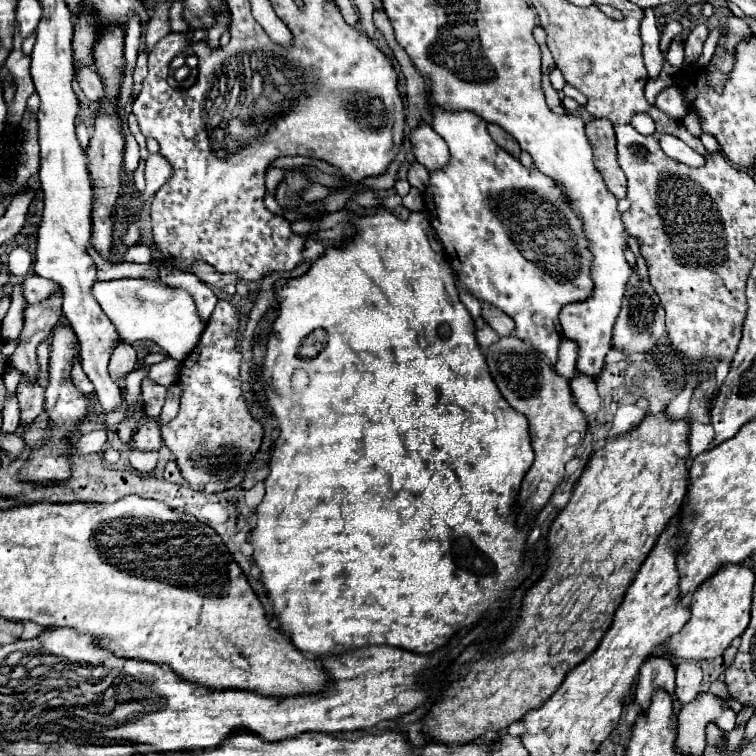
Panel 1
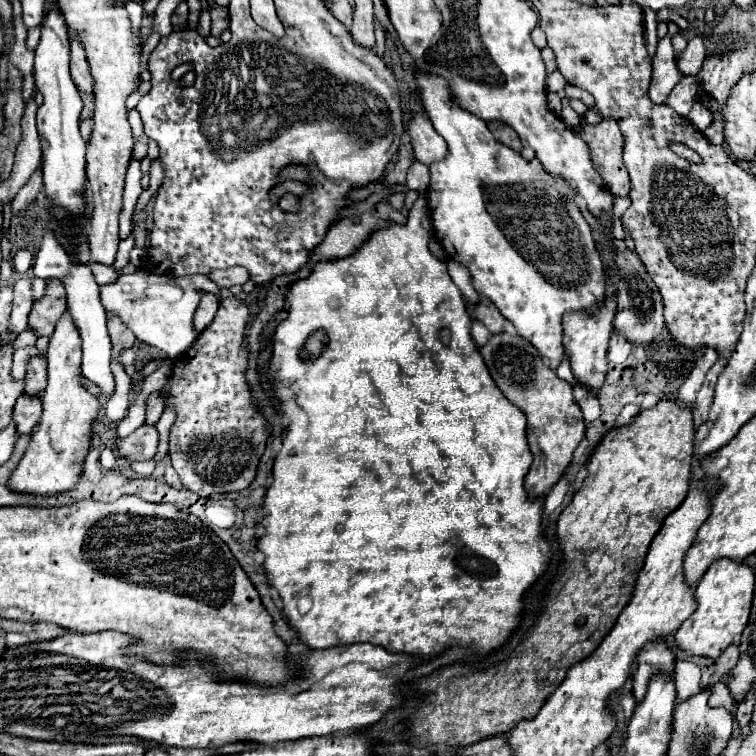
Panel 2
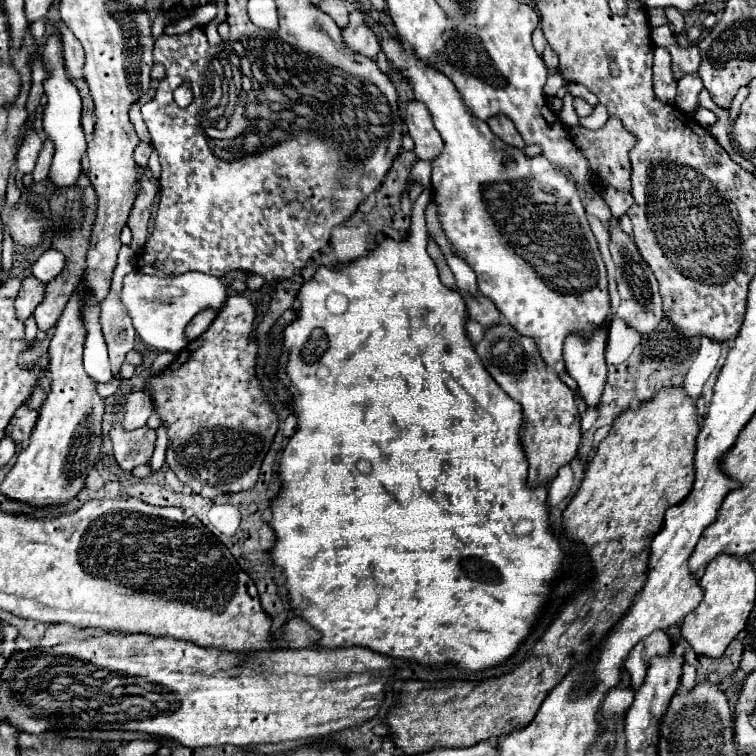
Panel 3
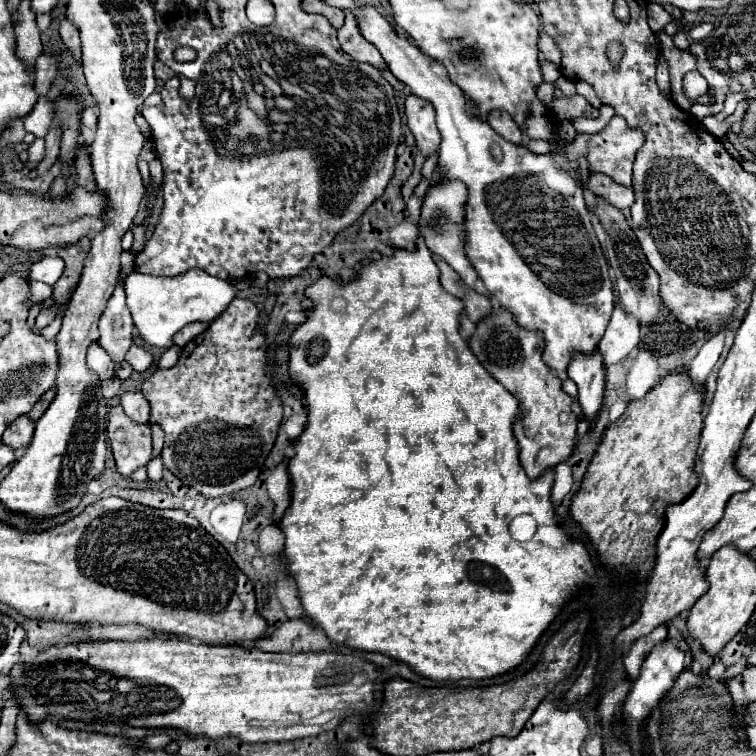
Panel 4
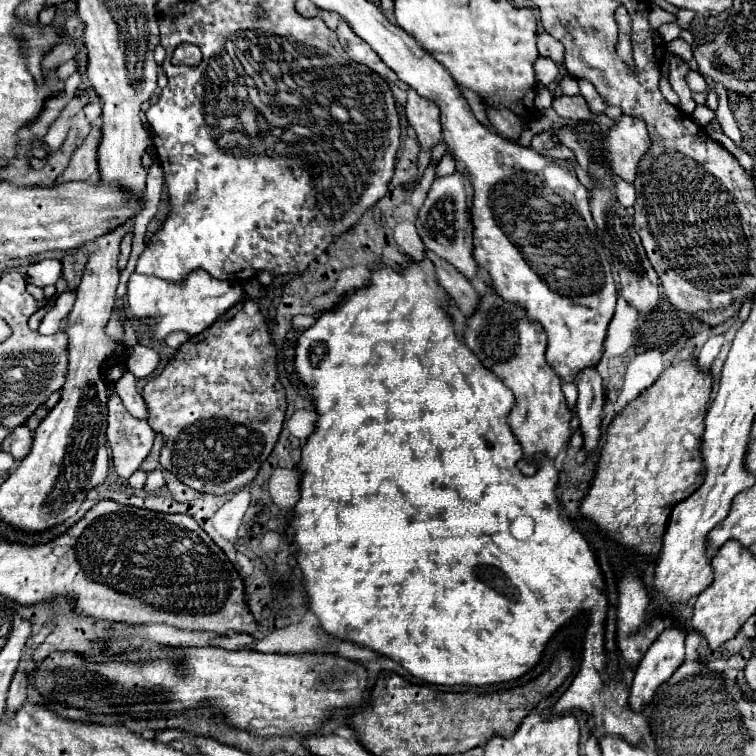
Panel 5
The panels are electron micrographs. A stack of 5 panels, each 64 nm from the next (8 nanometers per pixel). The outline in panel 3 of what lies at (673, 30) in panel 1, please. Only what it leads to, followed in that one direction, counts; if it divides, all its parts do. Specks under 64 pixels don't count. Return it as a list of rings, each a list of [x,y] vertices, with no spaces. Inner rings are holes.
[[[662,46],[654,48],[654,94],[668,104],[674,102],[676,78],[672,74],[672,58]]]

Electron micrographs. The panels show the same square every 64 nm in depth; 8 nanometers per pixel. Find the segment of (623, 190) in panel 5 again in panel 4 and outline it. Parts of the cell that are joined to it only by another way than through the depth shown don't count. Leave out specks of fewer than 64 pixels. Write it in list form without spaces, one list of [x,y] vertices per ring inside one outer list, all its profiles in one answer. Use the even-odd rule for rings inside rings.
[[[592,174],[588,176],[588,188],[598,194],[600,198],[604,198],[608,204],[612,204],[618,210],[626,210],[634,204],[634,192],[632,188],[624,188],[620,184],[616,184],[614,180],[610,180],[604,174]]]

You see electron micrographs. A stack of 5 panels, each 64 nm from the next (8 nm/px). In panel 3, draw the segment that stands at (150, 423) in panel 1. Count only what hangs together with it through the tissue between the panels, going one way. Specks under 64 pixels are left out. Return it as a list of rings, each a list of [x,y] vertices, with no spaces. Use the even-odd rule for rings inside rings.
[[[118,422],[110,430],[110,438],[114,444],[114,458],[124,470],[132,470],[134,466],[148,464],[154,452],[156,430],[142,426],[132,432],[126,432],[118,426]]]

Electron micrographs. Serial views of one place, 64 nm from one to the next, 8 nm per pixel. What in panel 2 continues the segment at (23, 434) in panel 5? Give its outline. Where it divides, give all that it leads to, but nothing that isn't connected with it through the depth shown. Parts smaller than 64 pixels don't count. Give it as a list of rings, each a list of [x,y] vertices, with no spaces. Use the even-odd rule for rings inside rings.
[[[22,394],[16,400],[14,406],[14,422],[16,422],[16,430],[20,434],[30,434],[32,428],[38,424],[42,416],[42,400],[40,396],[30,396],[30,394]]]

